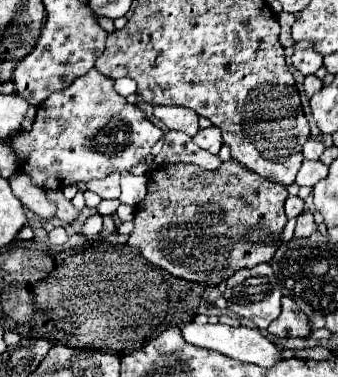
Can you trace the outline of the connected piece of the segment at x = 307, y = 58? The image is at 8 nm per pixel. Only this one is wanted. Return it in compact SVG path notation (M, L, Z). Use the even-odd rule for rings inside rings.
M298 50L292 54L292 66L298 68L304 76L314 74L322 66L322 60L322 54L318 54L316 50Z

